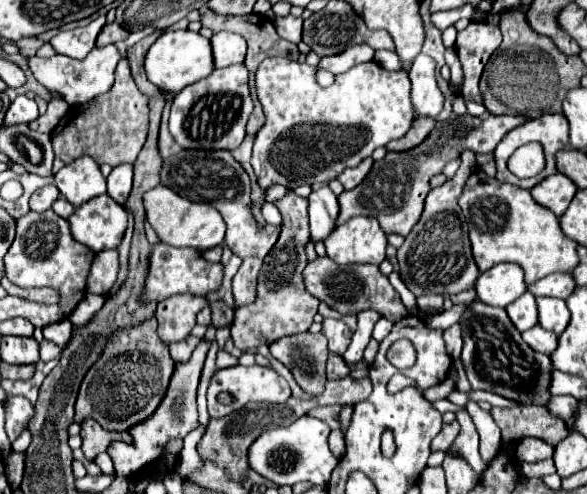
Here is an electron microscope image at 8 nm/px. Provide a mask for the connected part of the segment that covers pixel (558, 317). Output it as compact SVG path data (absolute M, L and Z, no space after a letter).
M543 296L543 298L537 298L537 306L541 306L539 322L545 330L561 334L567 328L569 320L571 320L571 312L569 312L565 300Z

